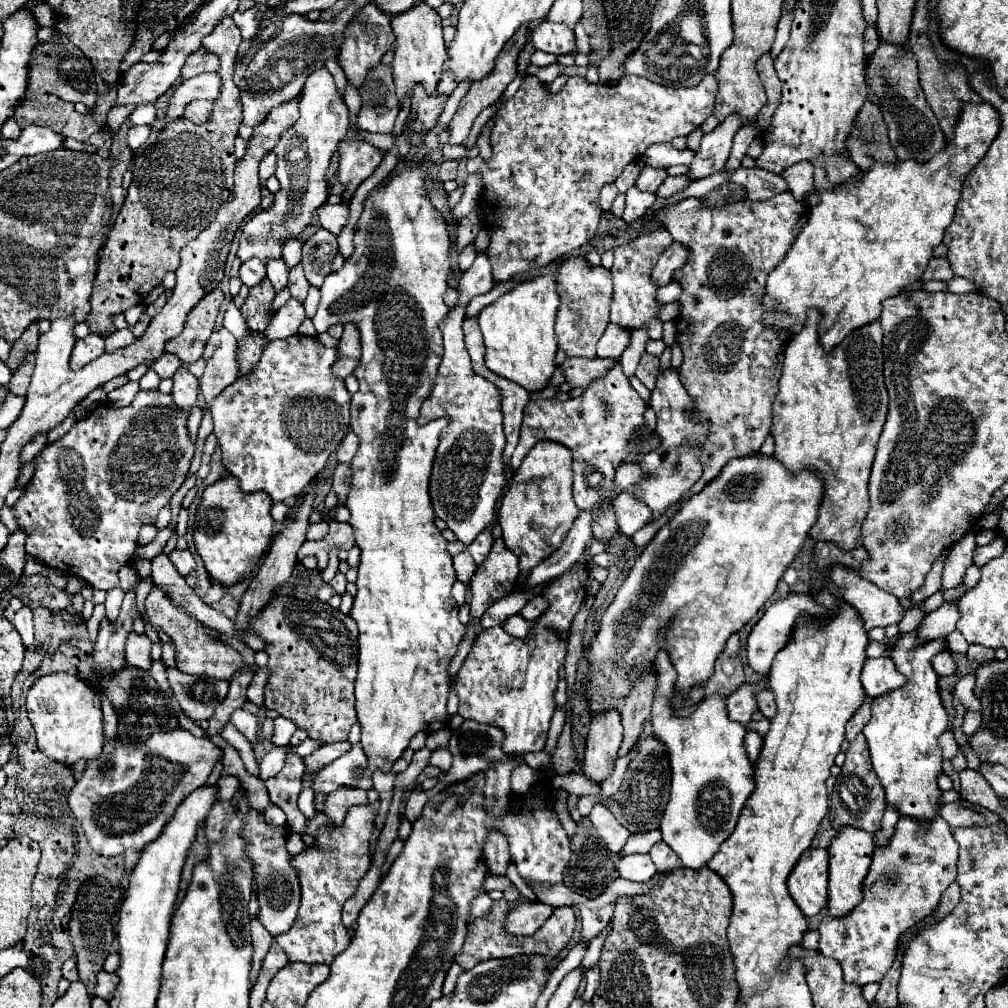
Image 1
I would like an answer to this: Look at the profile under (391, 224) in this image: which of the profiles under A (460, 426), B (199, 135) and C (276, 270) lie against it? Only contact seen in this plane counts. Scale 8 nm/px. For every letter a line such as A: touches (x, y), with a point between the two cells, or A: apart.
A: touches (435, 451)
B: apart
C: apart

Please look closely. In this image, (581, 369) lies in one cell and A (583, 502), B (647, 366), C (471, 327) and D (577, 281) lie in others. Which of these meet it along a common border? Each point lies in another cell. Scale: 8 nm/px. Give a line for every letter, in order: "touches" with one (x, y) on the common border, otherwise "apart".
A: touches (601, 376)
B: apart
C: apart
D: touches (582, 357)

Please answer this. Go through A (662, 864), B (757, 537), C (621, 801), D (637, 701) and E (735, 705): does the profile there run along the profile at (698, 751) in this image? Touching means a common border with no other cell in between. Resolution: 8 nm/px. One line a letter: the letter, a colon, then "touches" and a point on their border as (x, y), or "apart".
A: touches (672, 850)
B: touches (672, 665)
C: touches (671, 775)
D: touches (653, 697)
E: touches (729, 715)

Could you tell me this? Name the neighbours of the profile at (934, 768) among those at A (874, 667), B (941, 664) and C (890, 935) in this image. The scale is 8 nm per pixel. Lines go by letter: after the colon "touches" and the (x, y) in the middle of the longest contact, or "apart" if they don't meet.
A: touches (898, 671)
B: touches (933, 658)
C: touches (917, 819)

